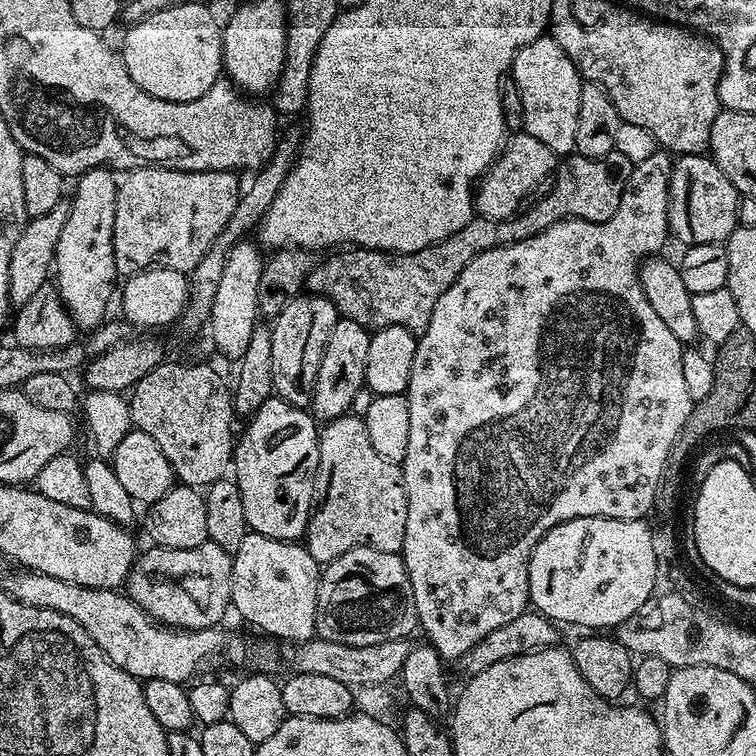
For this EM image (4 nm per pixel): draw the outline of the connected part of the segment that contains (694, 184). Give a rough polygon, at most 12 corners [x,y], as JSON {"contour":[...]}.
{"contour":[[677,155],[668,231],[724,244],[740,193],[711,155]]}

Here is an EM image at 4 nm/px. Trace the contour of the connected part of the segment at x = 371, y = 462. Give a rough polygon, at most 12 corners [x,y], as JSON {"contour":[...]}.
{"contour":[[359,416],[319,429],[324,497],[306,547],[323,566],[351,548],[400,552],[401,465]]}

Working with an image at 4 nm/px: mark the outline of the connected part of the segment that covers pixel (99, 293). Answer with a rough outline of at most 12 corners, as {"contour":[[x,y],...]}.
{"contour":[[118,176],[75,184],[54,283],[77,329],[109,315]]}

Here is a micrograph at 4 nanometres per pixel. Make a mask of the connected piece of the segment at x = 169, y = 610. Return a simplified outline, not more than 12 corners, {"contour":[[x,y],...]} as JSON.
{"contour":[[148,546],[126,594],[157,624],[215,628],[233,553]]}

